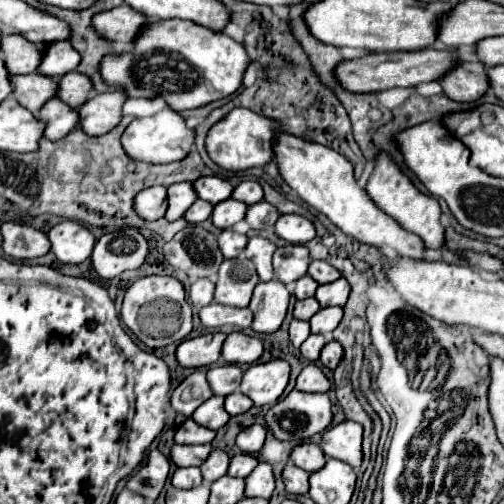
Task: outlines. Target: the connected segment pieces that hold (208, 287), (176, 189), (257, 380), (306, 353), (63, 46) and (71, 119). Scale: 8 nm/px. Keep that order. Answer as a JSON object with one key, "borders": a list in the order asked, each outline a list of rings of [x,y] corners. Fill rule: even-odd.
{"borders":[[[[197,279],[191,289],[189,289],[189,299],[191,299],[191,305],[195,309],[201,309],[205,307],[207,303],[213,301],[213,291],[215,291],[215,283],[209,281],[209,279]]],[[[175,183],[167,189],[167,199],[169,199],[169,209],[165,213],[165,219],[177,221],[197,201],[197,193],[193,183]]],[[[275,359],[269,363],[255,363],[245,371],[241,391],[259,407],[275,403],[289,383],[289,373],[291,367],[287,361]]],[[[309,335],[307,341],[301,347],[301,355],[307,361],[313,361],[315,363],[319,359],[319,353],[321,353],[321,349],[323,349],[325,343],[327,343],[327,337],[325,335]]],[[[59,41],[47,45],[43,53],[43,63],[39,67],[39,73],[51,75],[51,77],[61,77],[69,71],[75,71],[81,63],[81,55],[73,49],[69,41]]],[[[55,97],[43,107],[43,111],[39,111],[39,119],[47,123],[45,139],[57,141],[79,125],[79,111],[71,109],[67,103]]]]}

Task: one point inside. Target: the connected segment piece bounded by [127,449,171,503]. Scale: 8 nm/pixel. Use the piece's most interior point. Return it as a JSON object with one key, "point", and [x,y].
{"point":[149,480]}

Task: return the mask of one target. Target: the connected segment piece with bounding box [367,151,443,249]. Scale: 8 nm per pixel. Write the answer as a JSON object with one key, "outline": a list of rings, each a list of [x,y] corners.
{"outline":[[[379,151],[375,157],[375,171],[371,173],[369,181],[367,181],[367,193],[369,197],[387,213],[391,215],[403,229],[419,235],[429,249],[441,249],[443,247],[443,227],[439,223],[439,203],[437,199],[423,195],[409,179],[409,175],[405,175],[401,171],[401,167],[385,153]]]}

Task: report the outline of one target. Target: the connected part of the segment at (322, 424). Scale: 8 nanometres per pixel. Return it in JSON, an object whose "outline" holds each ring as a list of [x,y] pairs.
{"outline":[[[293,389],[265,413],[265,419],[279,441],[303,443],[327,431],[333,419],[331,401],[327,395],[303,395]]]}

